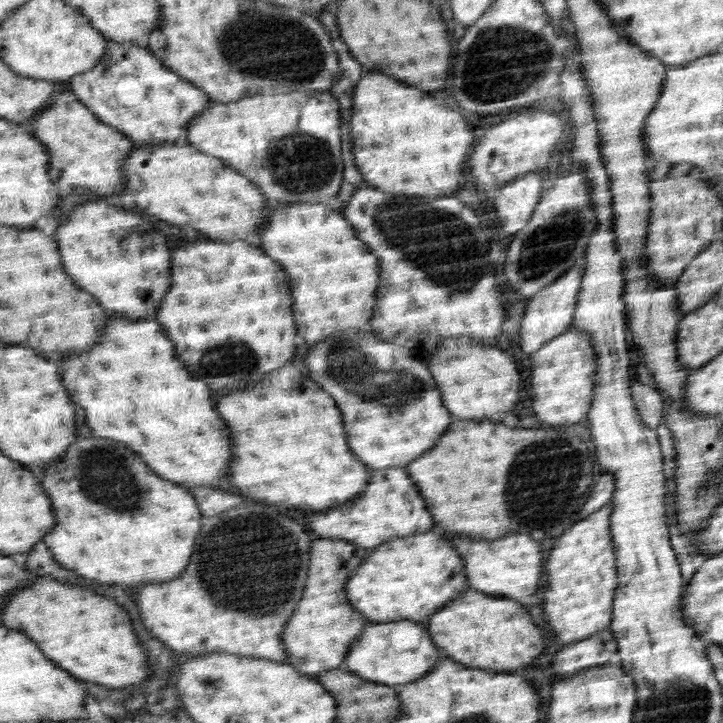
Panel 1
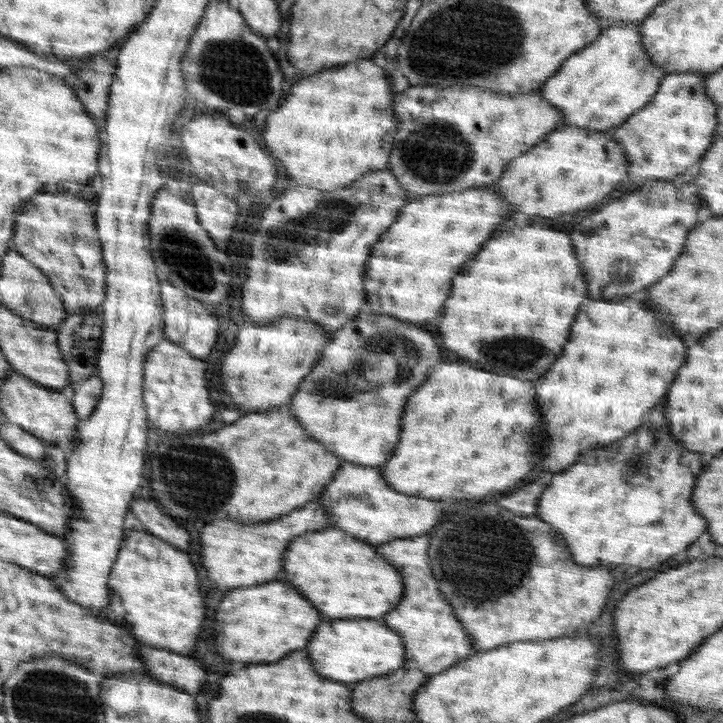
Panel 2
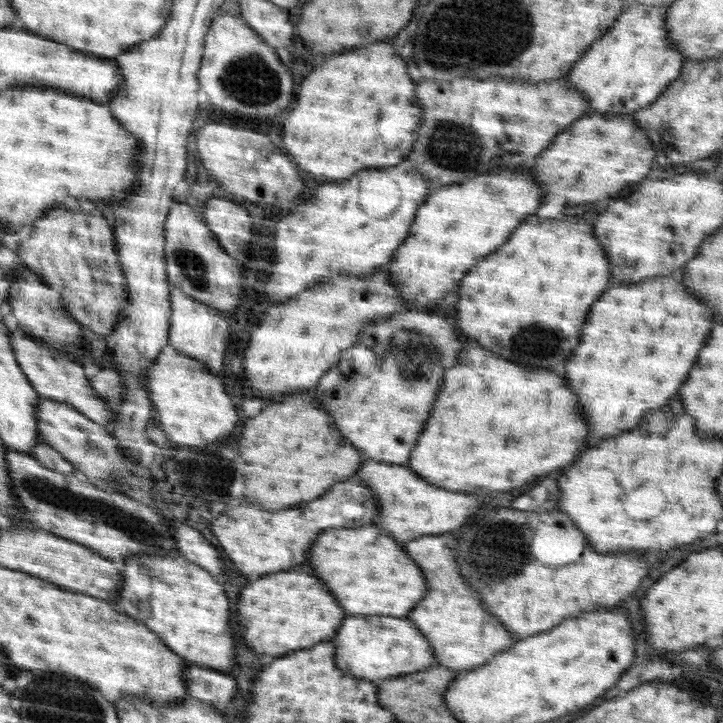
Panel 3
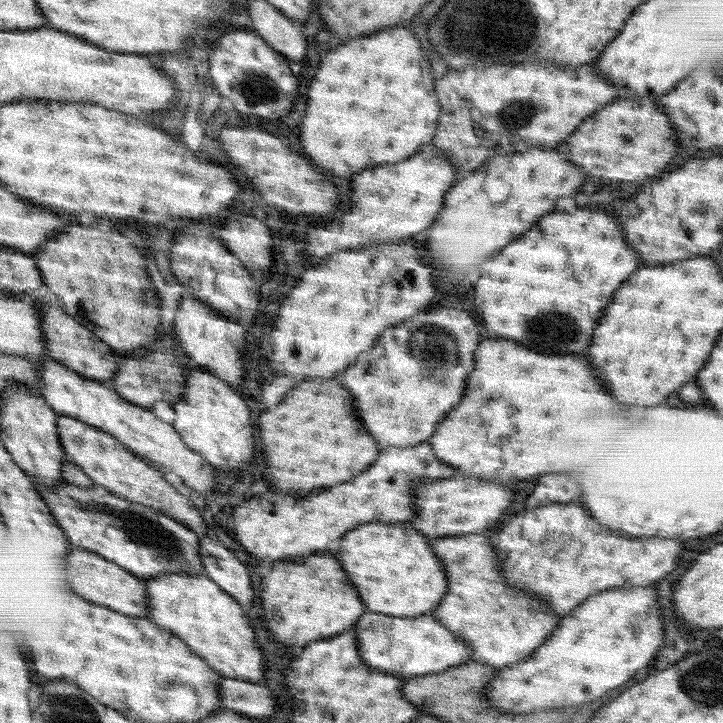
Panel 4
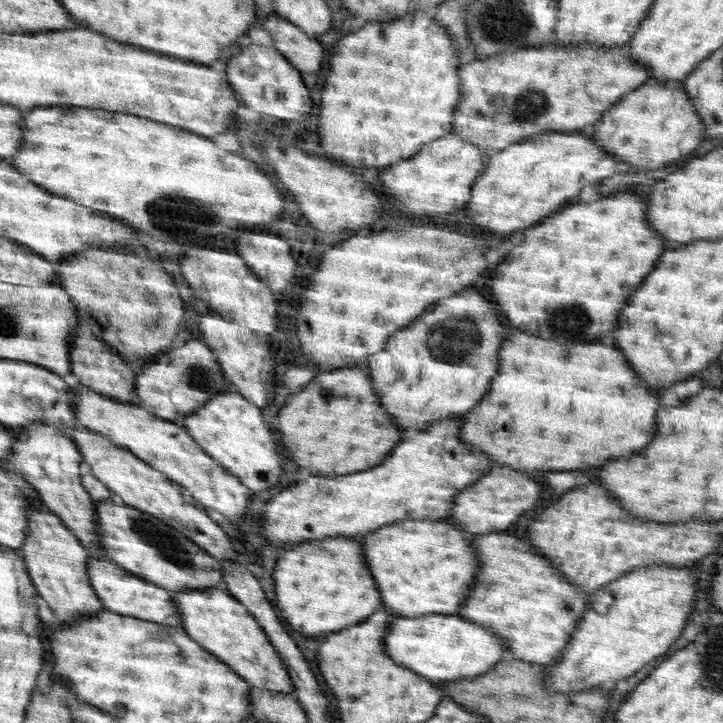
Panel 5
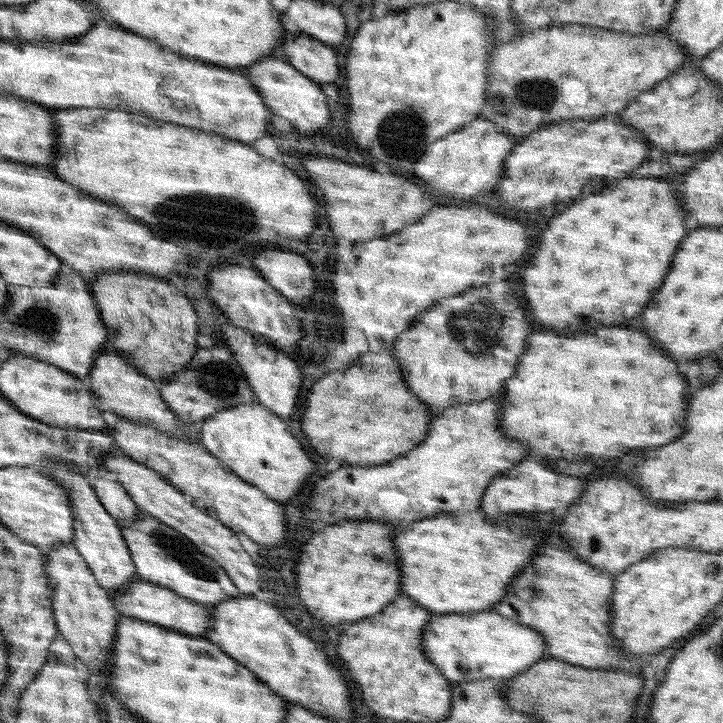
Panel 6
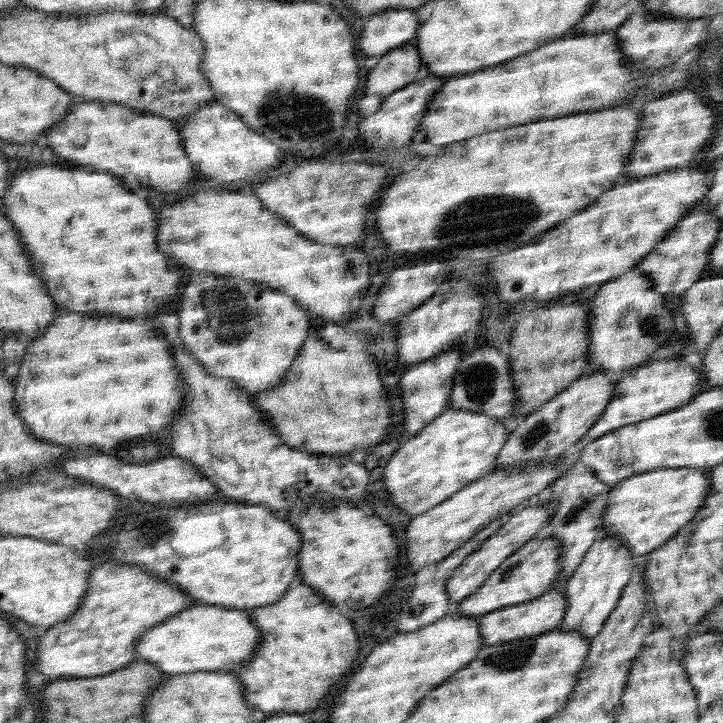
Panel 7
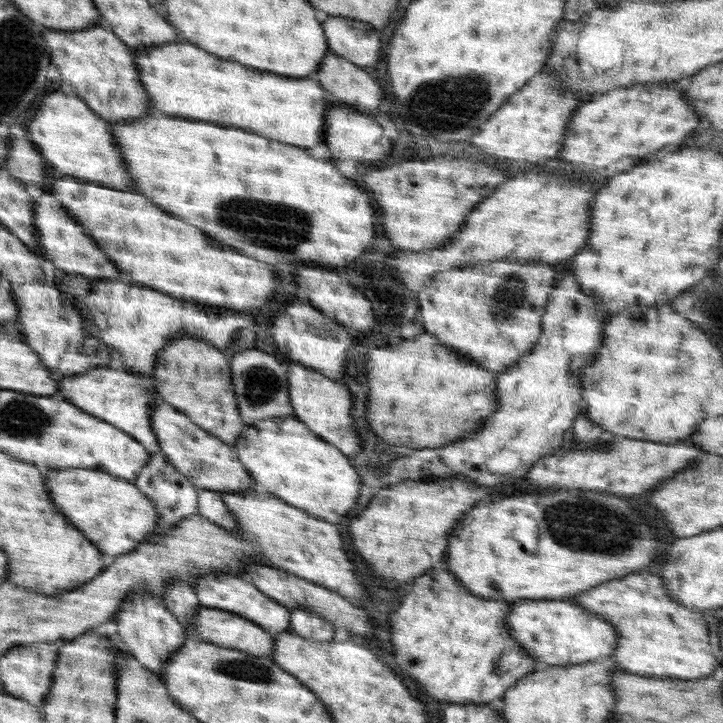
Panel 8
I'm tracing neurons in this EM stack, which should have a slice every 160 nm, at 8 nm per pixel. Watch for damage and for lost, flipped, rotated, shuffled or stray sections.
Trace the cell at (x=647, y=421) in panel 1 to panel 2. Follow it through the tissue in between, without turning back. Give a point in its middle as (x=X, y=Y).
(x=86, y=397)

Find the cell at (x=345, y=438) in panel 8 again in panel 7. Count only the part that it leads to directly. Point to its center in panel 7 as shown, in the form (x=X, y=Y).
(x=424, y=387)

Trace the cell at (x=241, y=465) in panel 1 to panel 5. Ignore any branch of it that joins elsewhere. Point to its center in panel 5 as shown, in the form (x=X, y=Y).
(x=554, y=407)

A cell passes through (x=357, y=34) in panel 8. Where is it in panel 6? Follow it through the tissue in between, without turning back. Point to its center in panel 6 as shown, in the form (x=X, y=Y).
(x=320, y=20)

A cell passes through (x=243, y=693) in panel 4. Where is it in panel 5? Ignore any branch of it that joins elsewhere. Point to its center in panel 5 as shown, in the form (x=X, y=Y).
(x=269, y=706)

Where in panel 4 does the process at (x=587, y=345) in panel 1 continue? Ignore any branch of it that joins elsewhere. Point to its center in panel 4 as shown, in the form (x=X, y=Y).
(x=211, y=419)

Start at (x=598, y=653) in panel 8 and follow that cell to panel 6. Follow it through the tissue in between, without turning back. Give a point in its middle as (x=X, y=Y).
(x=472, y=646)

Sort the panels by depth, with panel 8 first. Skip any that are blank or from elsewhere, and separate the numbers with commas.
8, 7, 6, 5, 4, 3, 2, 1

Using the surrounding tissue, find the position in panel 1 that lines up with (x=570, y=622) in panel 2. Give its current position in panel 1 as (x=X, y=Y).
(x=152, y=622)

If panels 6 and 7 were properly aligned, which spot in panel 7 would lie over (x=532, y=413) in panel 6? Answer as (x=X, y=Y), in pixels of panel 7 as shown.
(x=190, y=413)

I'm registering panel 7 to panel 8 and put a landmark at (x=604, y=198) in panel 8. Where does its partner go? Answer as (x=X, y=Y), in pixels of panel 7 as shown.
(x=118, y=198)

